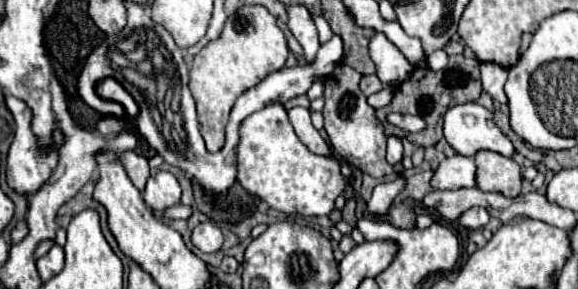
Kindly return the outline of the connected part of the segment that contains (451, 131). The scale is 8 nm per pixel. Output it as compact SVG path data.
M477 102L457 104L445 112L445 140L461 156L475 156L479 150L499 152L503 156L511 156L515 152L509 138L505 138L503 132L499 130L499 126L495 124L493 112Z

